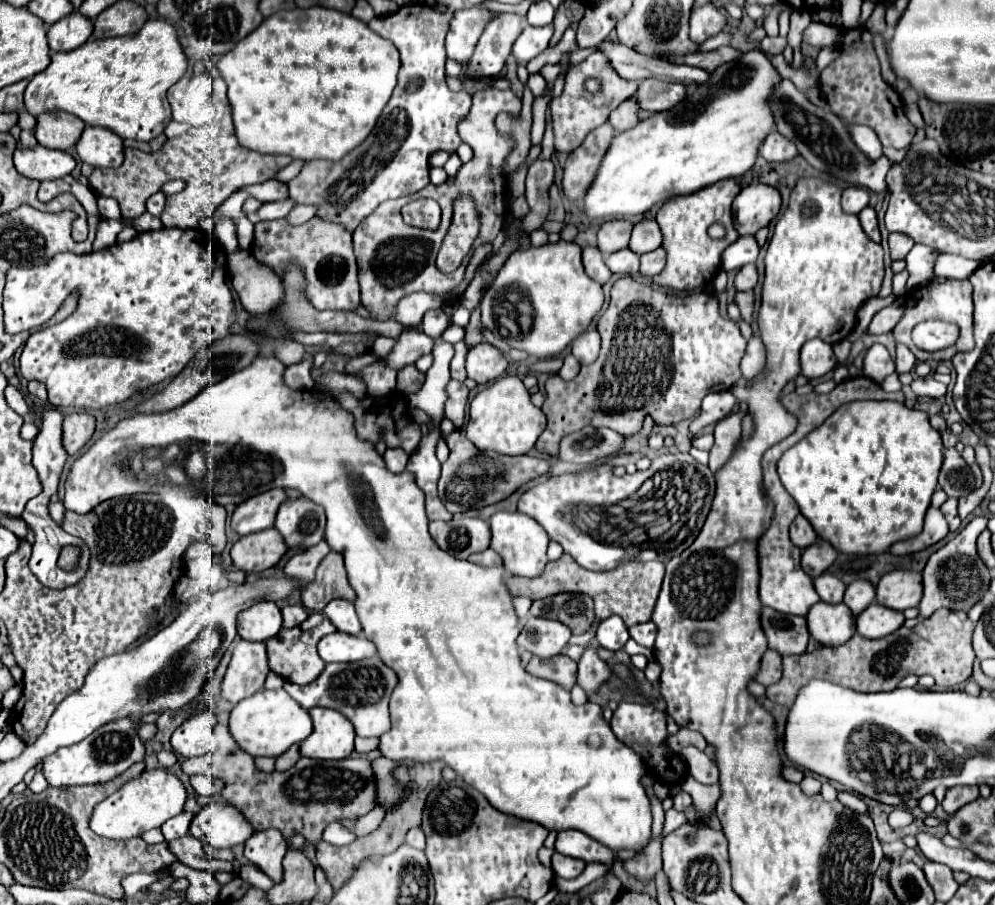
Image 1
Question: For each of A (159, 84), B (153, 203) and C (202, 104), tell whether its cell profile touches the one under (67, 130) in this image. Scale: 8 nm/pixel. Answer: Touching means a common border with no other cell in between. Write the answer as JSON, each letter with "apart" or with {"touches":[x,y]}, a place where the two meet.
{"A":{"touches":[67,112]},"B":"apart","C":"apart"}

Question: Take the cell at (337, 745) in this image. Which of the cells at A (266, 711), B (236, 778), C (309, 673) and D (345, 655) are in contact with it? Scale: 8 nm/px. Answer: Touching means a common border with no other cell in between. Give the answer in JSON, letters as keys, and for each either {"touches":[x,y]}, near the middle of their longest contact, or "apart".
{"A":{"touches":[312,727]},"B":{"touches":[326,759]},"C":"apart","D":"apart"}

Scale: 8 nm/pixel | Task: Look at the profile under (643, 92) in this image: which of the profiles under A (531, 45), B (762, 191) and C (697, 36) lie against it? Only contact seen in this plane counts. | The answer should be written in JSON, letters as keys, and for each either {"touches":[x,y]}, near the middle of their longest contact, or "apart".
{"A":"apart","B":"apart","C":"apart"}

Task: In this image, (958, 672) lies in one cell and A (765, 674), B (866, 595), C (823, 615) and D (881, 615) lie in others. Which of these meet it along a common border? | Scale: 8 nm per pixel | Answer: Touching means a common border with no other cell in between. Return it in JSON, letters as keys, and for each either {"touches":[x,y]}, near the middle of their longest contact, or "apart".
{"A":{"touches":[781,675]},"B":"apart","C":{"touches":[840,644]},"D":{"touches":[878,638]}}

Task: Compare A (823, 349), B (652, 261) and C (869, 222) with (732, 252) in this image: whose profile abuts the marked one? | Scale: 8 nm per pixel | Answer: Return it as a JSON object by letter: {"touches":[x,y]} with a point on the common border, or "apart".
{"A":"apart","B":"apart","C":"apart"}

